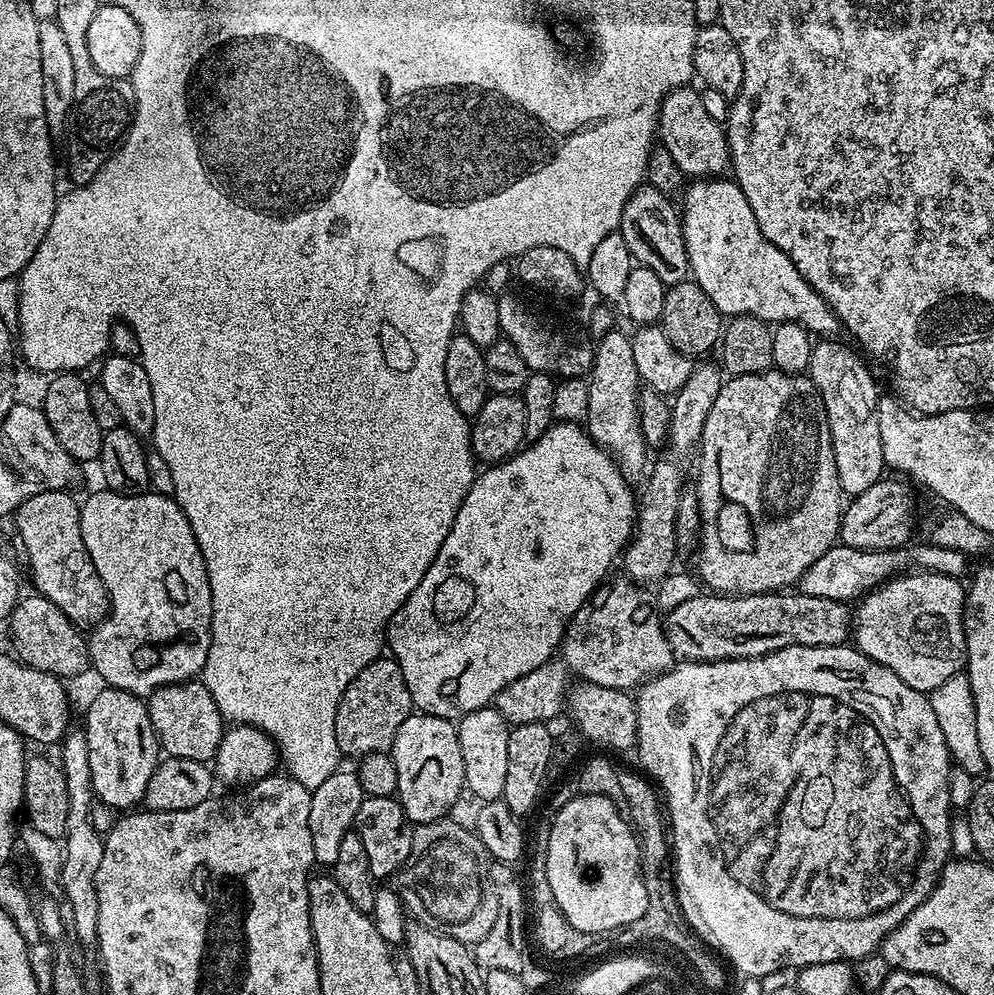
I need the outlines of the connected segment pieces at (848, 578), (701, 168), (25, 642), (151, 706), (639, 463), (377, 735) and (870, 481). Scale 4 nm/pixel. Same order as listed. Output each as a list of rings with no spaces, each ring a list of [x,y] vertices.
[[[927,542],[919,543],[913,543],[909,548],[891,548],[877,552],[854,550],[850,546],[837,543],[830,550],[826,550],[826,554],[822,554],[822,558],[818,558],[818,562],[814,562],[814,566],[810,566],[810,570],[806,570],[806,574],[802,574],[802,578],[798,581],[799,591],[810,594],[814,598],[852,602],[871,592],[872,589],[907,573],[909,569],[937,572],[957,578],[963,577],[966,558],[962,553],[958,550],[946,550],[946,546],[934,546]]]
[[[684,85],[667,95],[660,107],[657,137],[679,170],[690,178],[714,178],[730,166],[728,140],[721,123],[710,116],[702,103],[700,92]]]
[[[39,594],[21,595],[12,608],[12,614],[6,621],[8,632],[12,635],[11,651],[18,657],[20,663],[29,664],[43,672],[49,672],[61,678],[80,676],[90,668],[88,658],[88,641],[85,633],[54,606],[46,597]]]
[[[199,679],[183,684],[167,684],[146,700],[148,717],[154,726],[156,740],[168,756],[208,762],[216,755],[226,731],[226,721],[220,715],[210,690]]]
[[[620,331],[607,332],[595,341],[596,353],[591,353],[590,371],[586,376],[589,390],[586,431],[598,447],[604,448],[615,458],[625,476],[635,478],[640,471],[645,471],[649,463],[650,445],[644,440],[640,429],[637,399],[642,392],[642,381],[638,366],[634,366],[632,338],[627,331]]]
[[[381,658],[370,662],[342,694],[336,715],[336,741],[345,757],[363,758],[375,752],[388,752],[398,734],[398,726],[413,715],[414,705],[406,678],[402,678],[400,663],[394,658]]]
[[[824,338],[813,343],[807,375],[811,376],[826,406],[840,488],[849,497],[854,497],[874,486],[874,482],[881,480],[886,472],[882,434],[876,417],[876,404],[881,393],[876,392],[876,380],[864,365],[865,357],[855,347],[847,348],[838,341],[836,338]]]

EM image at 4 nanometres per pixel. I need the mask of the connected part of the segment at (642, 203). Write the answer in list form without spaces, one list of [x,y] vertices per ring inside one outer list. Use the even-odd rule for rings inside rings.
[[[645,182],[634,190],[634,194],[630,194],[618,229],[622,238],[626,238],[626,247],[633,261],[639,267],[654,270],[666,286],[680,284],[690,276],[682,216],[677,205],[675,208],[672,204],[675,204],[673,197],[662,194],[662,190]]]

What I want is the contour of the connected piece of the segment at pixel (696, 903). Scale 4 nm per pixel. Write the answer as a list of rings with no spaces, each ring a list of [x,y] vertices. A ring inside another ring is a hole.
[[[842,644],[786,646],[765,656],[745,660],[716,660],[713,664],[700,664],[697,660],[676,662],[668,671],[661,672],[659,676],[653,676],[651,680],[639,685],[634,701],[638,718],[634,755],[640,759],[641,766],[649,772],[647,775],[658,785],[663,803],[666,805],[666,816],[670,821],[670,856],[674,861],[674,887],[681,912],[687,917],[696,936],[709,949],[719,953],[725,961],[728,959],[740,971],[741,977],[768,978],[771,972],[780,972],[783,968],[799,970],[806,966],[814,966],[818,962],[855,962],[871,956],[879,949],[888,933],[893,932],[914,909],[922,906],[924,899],[940,883],[940,871],[948,865],[953,855],[951,824],[954,809],[950,802],[948,779],[954,765],[946,746],[946,738],[938,726],[934,706],[930,706],[927,695],[906,686],[906,682],[902,682],[902,678],[898,678],[894,670],[874,662],[869,656],[862,655],[856,647]],[[880,736],[904,736],[910,766],[906,766],[902,778],[896,780],[892,777],[892,763]],[[715,752],[716,777],[712,780],[711,820],[704,813],[703,794],[696,792],[696,771],[699,770],[700,764],[706,763]],[[712,824],[724,843],[724,864],[733,877],[728,876],[726,869],[720,868],[718,861],[712,860]]]

